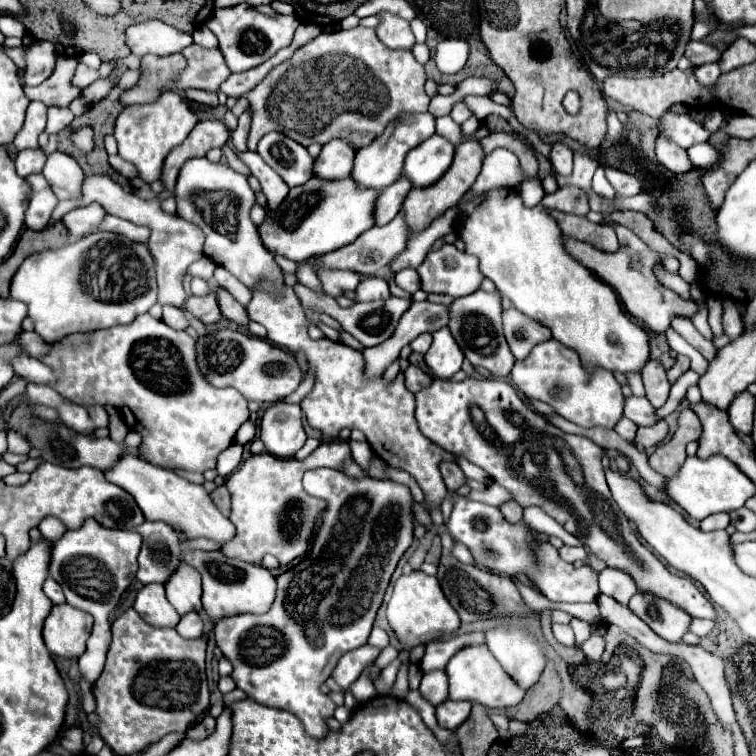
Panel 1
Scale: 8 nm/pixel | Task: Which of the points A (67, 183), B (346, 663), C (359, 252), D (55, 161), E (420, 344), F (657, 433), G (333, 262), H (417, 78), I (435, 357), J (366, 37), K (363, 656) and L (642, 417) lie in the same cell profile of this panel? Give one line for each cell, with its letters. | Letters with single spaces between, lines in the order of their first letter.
A D
B K
C G
E
F
H J
I
L

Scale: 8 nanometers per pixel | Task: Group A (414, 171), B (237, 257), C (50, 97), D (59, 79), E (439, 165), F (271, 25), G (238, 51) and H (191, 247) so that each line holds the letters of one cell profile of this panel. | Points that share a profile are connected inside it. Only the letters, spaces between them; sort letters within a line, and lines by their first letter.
A E
B
C D
F G
H

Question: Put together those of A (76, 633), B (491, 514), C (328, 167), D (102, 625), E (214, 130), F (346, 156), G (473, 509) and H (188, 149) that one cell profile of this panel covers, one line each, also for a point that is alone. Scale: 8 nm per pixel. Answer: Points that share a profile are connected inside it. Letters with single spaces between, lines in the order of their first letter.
A
B G
C F
D
E H

